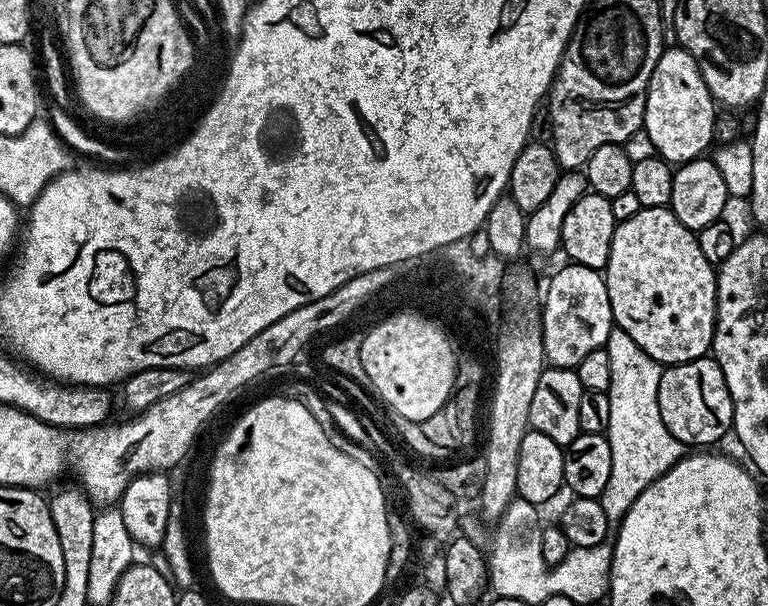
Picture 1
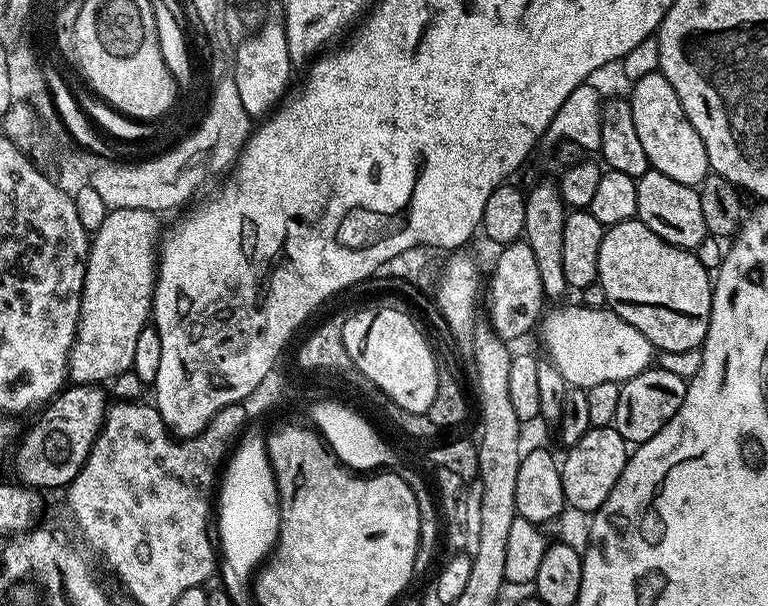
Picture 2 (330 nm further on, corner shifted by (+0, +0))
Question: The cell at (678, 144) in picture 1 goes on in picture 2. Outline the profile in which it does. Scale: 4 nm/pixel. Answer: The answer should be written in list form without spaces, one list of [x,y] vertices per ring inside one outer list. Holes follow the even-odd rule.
[[[659,70],[654,71],[633,83],[630,103],[634,110],[634,126],[646,149],[649,165],[666,174],[666,178],[674,178],[674,182],[699,186],[710,174],[706,146],[702,138],[698,138],[698,130],[690,126],[690,118],[686,118],[682,102],[678,102],[678,94],[674,94],[674,86],[666,82]]]

